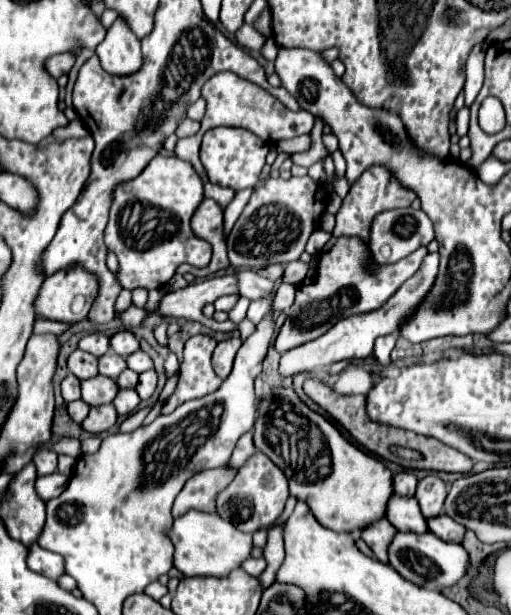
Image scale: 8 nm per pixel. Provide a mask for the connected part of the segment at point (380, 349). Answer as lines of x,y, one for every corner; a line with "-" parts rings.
393,334
393,336
381,336
381,338
375,340
375,352
373,354
377,356
379,364
383,364
383,366
389,366
391,364
389,354
391,354
395,342
397,342
397,334

